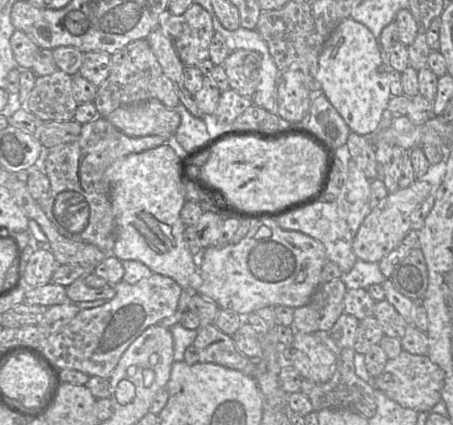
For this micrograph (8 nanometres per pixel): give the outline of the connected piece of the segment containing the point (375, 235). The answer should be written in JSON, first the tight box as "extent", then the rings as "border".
{"extent":[353,180,433,262],"border":[[[416,180],[404,189],[391,192],[362,221],[353,241],[353,252],[365,262],[379,262],[395,249],[411,230],[411,215],[429,196],[433,187],[425,181]]]}

